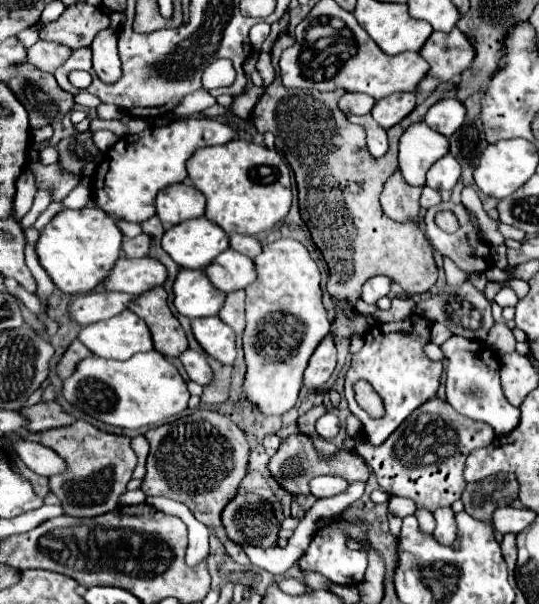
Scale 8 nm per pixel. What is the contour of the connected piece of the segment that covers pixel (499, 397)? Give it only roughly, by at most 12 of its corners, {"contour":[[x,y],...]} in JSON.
{"contour":[[449,337],[447,403],[511,433],[519,409],[503,395],[499,355],[483,341]]}

